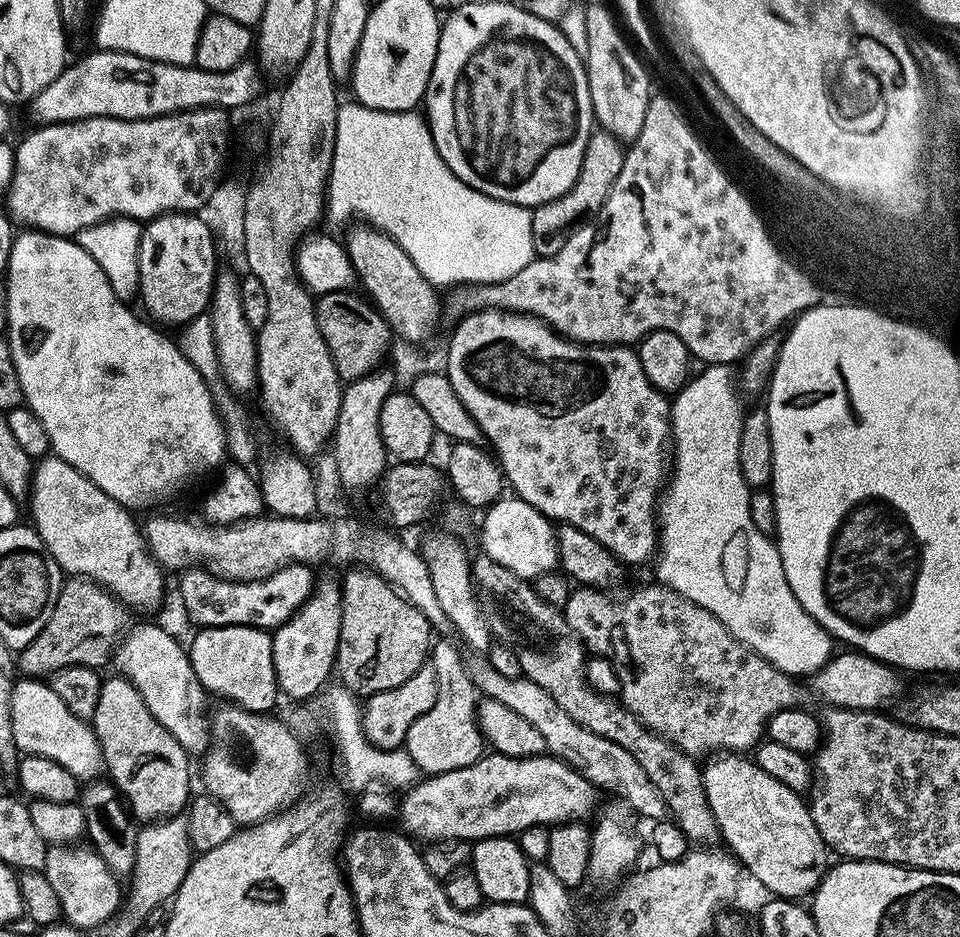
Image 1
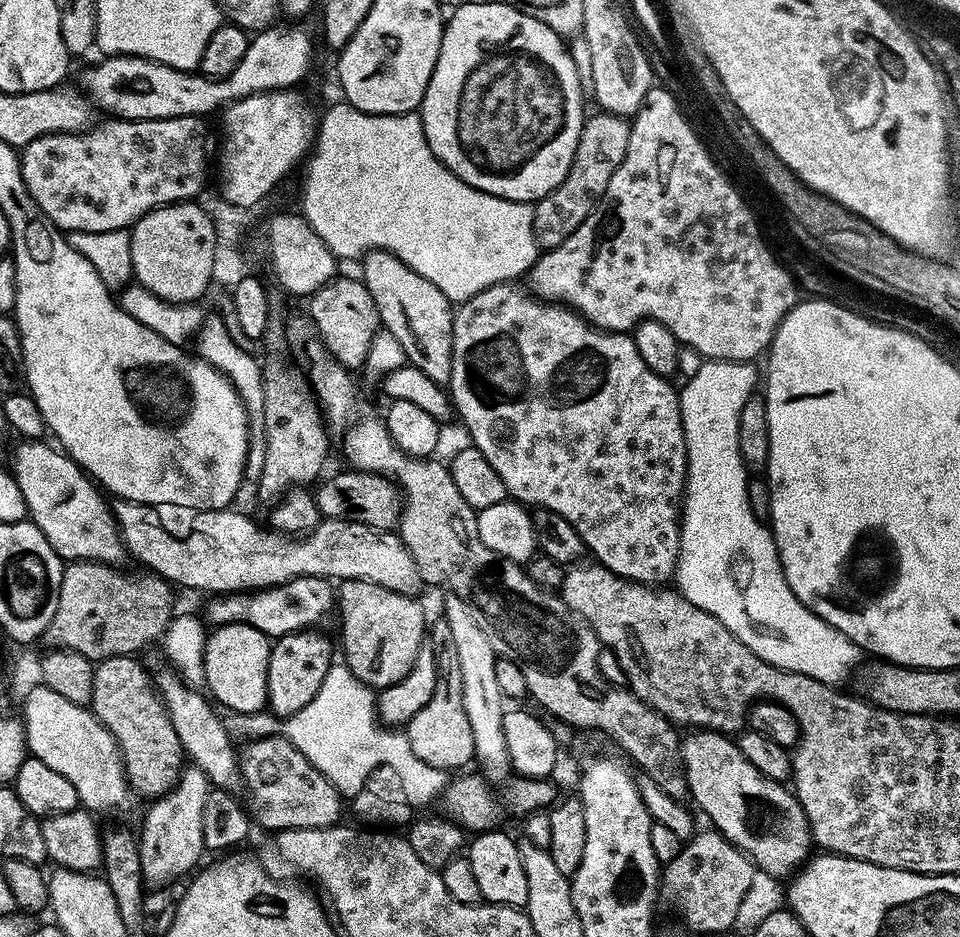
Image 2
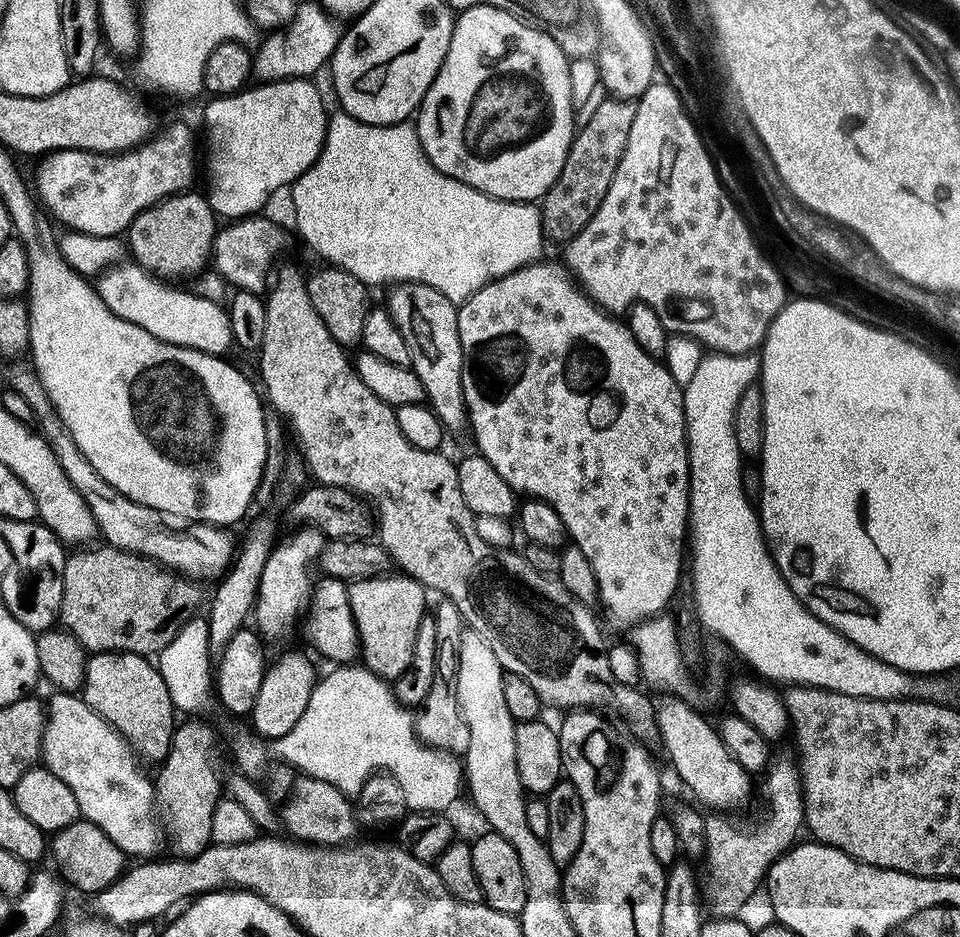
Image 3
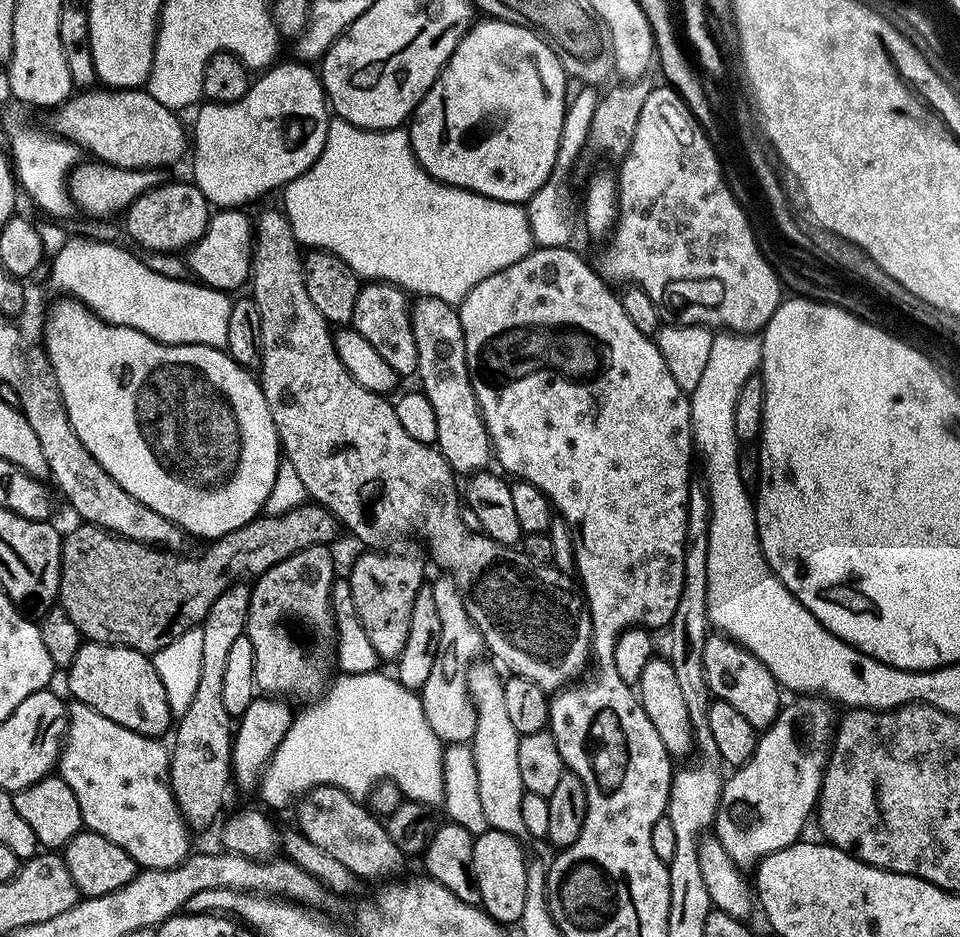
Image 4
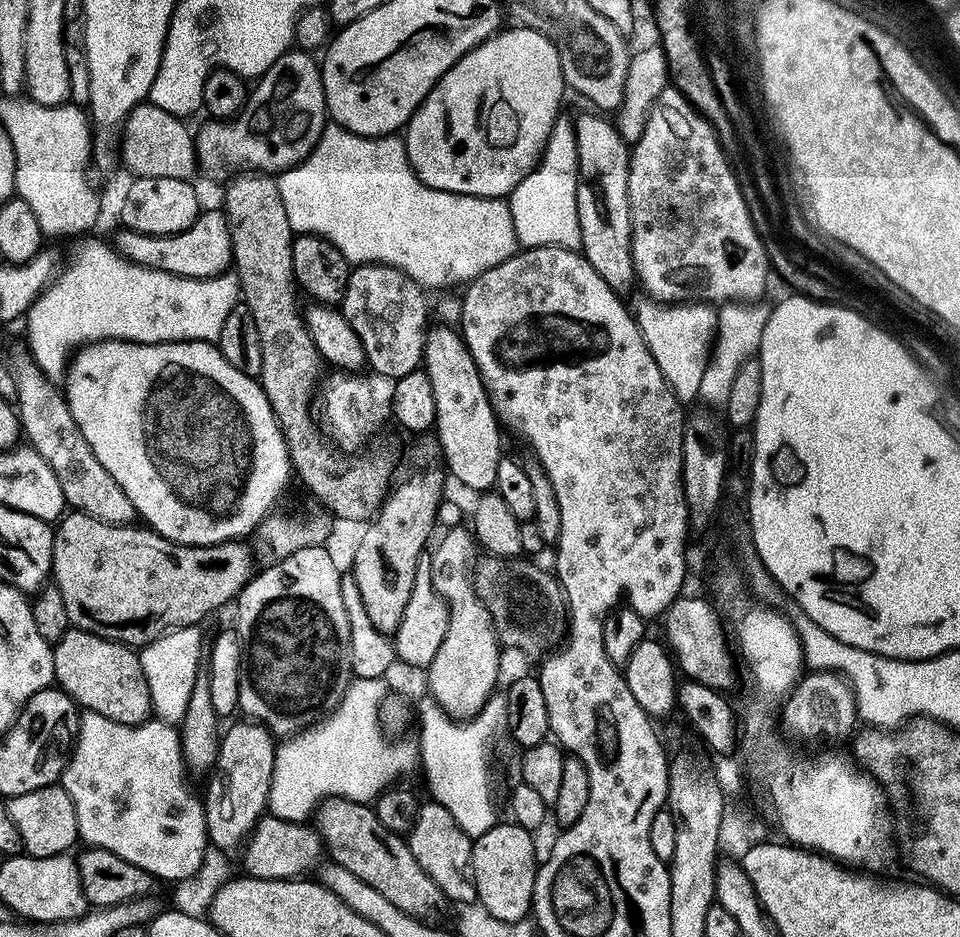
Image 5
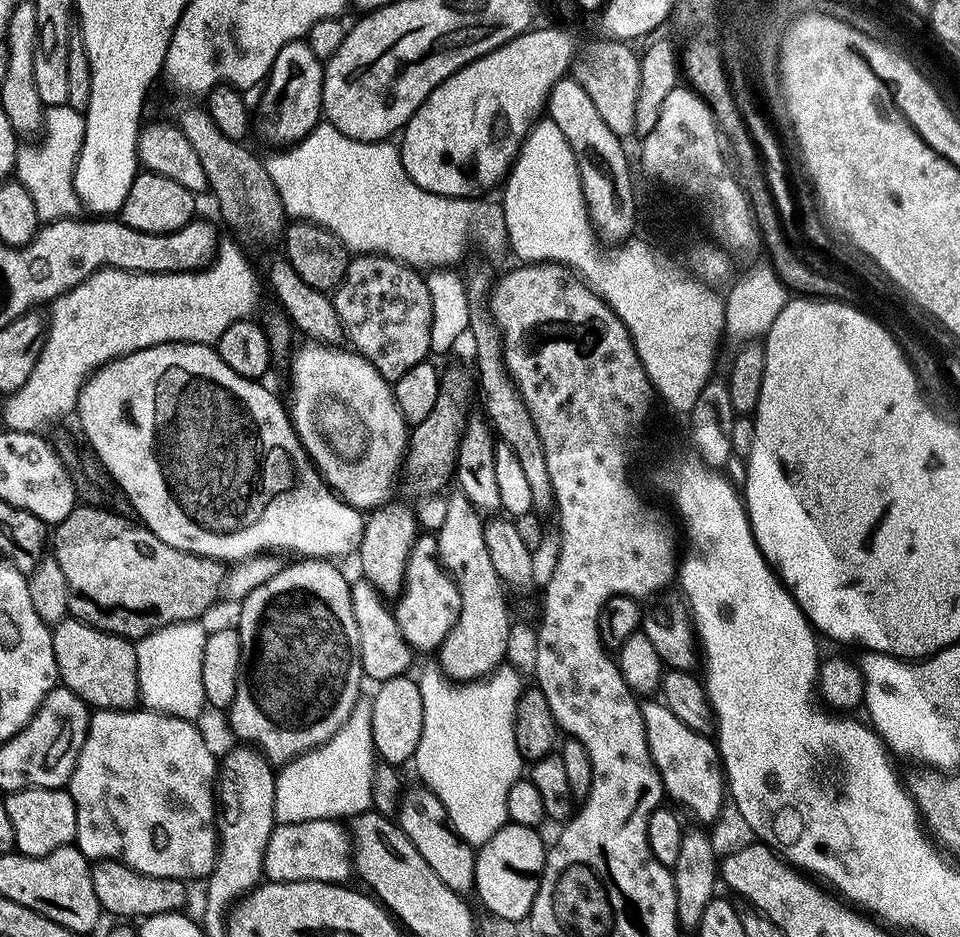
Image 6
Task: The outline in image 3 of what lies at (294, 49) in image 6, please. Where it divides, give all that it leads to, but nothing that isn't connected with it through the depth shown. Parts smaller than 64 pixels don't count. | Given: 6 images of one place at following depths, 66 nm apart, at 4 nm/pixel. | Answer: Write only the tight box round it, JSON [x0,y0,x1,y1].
[204,78,328,219]

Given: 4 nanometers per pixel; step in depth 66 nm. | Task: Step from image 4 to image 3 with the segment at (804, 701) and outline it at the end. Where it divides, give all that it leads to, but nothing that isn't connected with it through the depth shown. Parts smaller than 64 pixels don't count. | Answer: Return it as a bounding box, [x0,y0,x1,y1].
[704,760,805,918]

